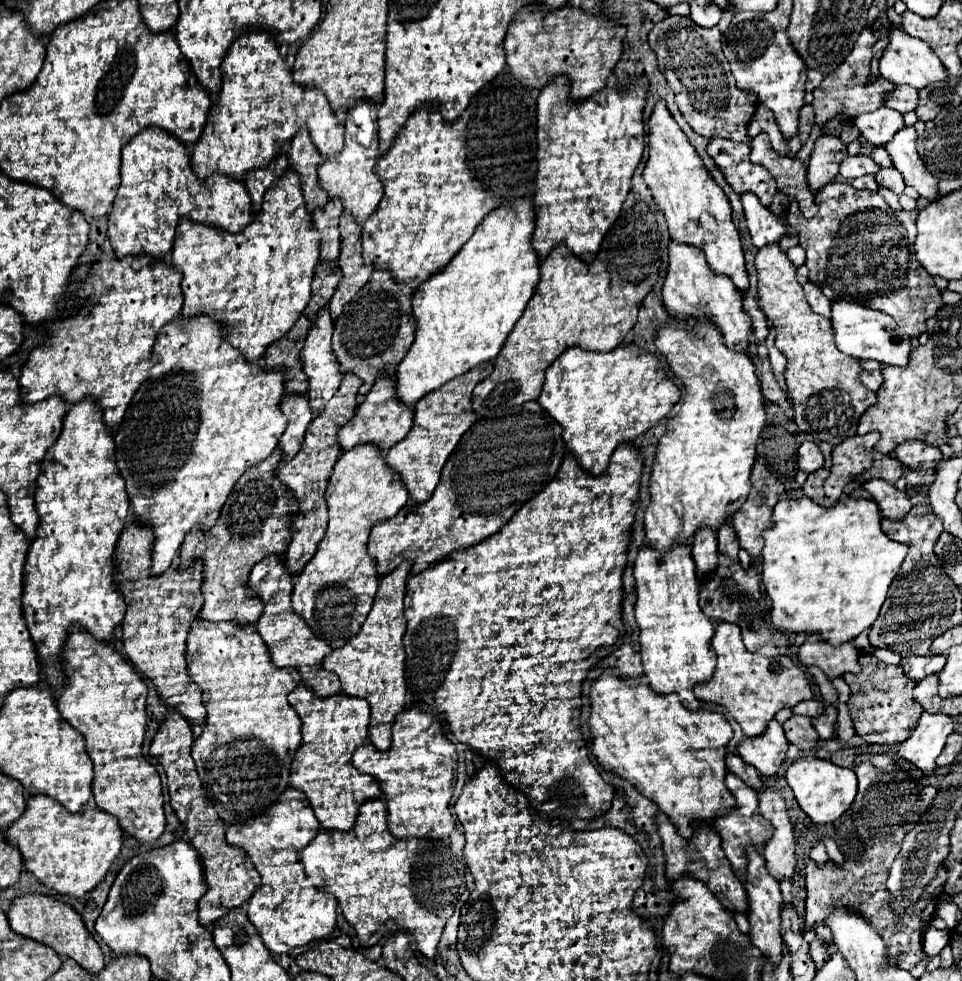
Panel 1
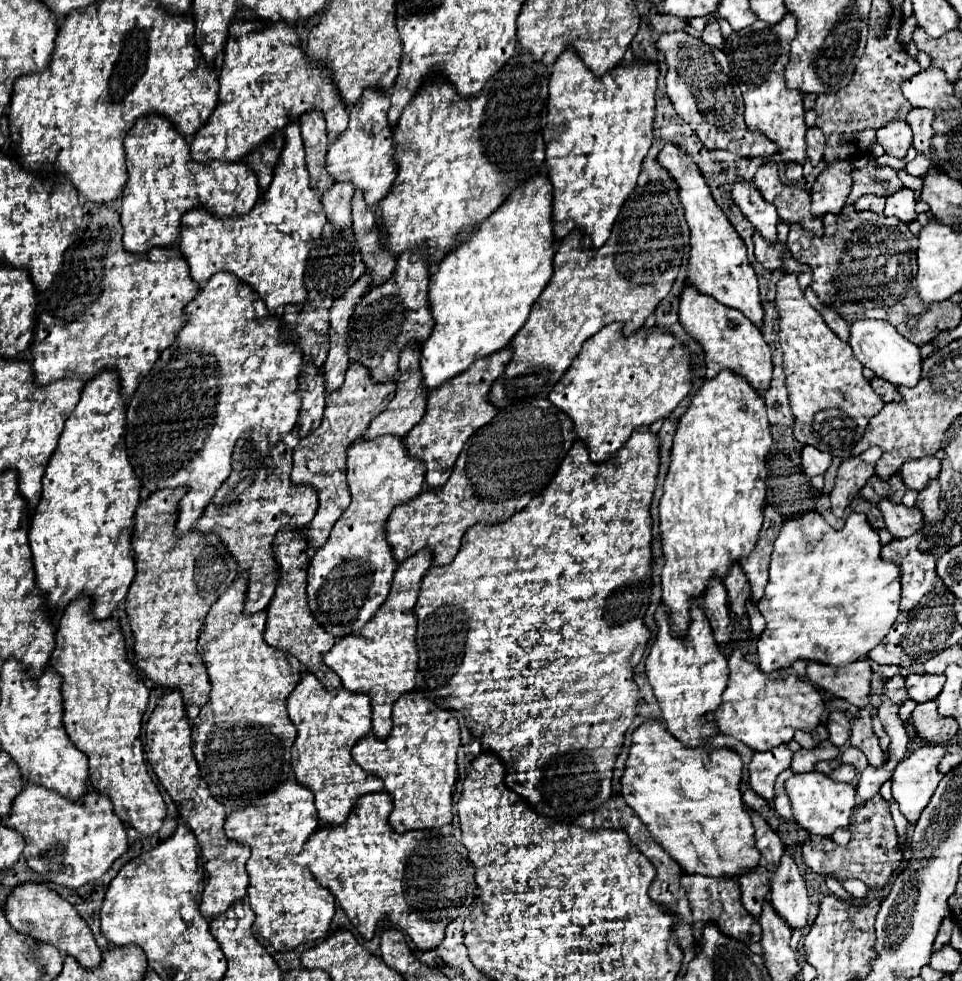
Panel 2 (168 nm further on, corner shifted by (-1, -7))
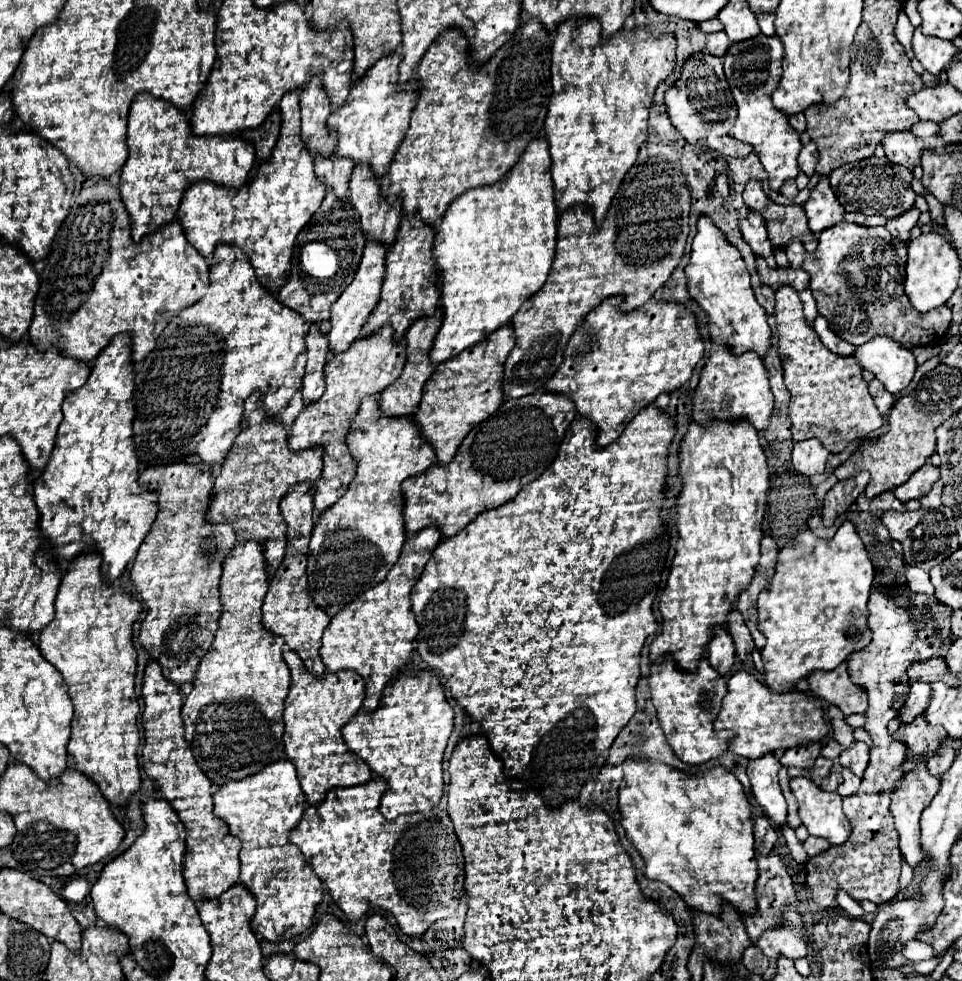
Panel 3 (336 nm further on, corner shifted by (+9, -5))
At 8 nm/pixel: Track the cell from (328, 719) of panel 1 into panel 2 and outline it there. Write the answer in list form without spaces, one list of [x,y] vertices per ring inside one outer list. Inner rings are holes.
[[[301,671],[299,685],[287,697],[287,711],[289,711],[289,719],[297,727],[297,739],[293,743],[295,777],[297,777],[297,781],[301,781],[303,785],[307,785],[313,791],[319,819],[327,825],[339,825],[347,819],[347,815],[351,813],[351,807],[355,805],[355,801],[361,795],[365,795],[369,791],[383,789],[383,781],[379,777],[373,777],[365,769],[361,769],[351,757],[351,749],[359,741],[359,737],[363,737],[371,731],[371,701],[365,693],[351,693],[345,687],[337,687],[333,691],[327,691],[313,673]]]

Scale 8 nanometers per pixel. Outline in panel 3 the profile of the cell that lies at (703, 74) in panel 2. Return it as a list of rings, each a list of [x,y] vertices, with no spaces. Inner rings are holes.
[[[693,53],[685,59],[679,79],[665,91],[665,107],[675,129],[693,145],[711,147],[723,155],[747,157],[753,153],[751,145],[745,145],[729,137],[729,129],[737,117],[737,107],[731,97],[729,83],[723,75],[723,61],[711,53]]]

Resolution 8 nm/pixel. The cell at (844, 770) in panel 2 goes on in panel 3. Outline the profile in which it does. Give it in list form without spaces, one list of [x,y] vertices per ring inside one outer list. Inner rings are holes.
[[[835,767],[835,769],[831,769],[831,773],[827,775],[827,777],[823,777],[823,781],[821,781],[821,787],[825,789],[825,791],[835,791],[837,789],[837,785],[843,781],[843,777],[841,777],[841,771]]]

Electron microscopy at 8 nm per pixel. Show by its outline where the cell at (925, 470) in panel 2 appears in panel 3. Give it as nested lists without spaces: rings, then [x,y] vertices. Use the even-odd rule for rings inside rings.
[[[925,463],[921,469],[917,469],[917,473],[913,473],[913,477],[909,477],[909,481],[905,481],[905,485],[899,485],[893,493],[897,499],[905,503],[909,499],[917,499],[925,495],[937,479],[939,479],[939,467]]]

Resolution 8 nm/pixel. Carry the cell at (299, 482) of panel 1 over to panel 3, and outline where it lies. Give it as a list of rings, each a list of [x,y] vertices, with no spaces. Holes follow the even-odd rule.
[[[385,325],[381,327],[377,333],[365,337],[365,339],[357,339],[347,351],[331,357],[325,365],[325,393],[319,401],[315,401],[313,405],[305,407],[299,417],[295,419],[293,427],[289,429],[288,446],[293,451],[300,451],[303,449],[315,449],[315,447],[321,447],[323,451],[323,475],[321,479],[317,481],[315,485],[315,491],[313,491],[313,505],[315,505],[315,513],[323,513],[329,505],[337,503],[339,497],[345,493],[347,489],[347,483],[351,483],[353,479],[353,473],[355,473],[355,463],[345,447],[345,435],[349,431],[349,423],[351,423],[351,417],[357,413],[359,409],[359,403],[369,397],[369,395],[379,395],[385,387],[389,387],[403,371],[403,355],[405,355],[405,345],[397,345],[393,343],[393,329],[391,325]]]

